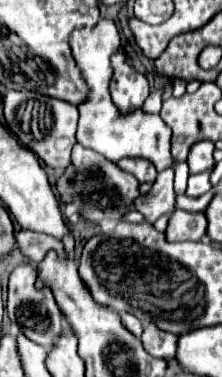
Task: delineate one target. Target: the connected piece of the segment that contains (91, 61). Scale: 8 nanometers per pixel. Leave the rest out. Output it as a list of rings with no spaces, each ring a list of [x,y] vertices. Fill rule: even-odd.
[[[101,19],[97,27],[93,29],[77,29],[73,31],[71,37],[71,51],[73,57],[89,83],[89,99],[79,105],[79,129],[77,129],[77,141],[83,147],[89,147],[101,155],[105,155],[111,161],[119,161],[123,157],[141,157],[147,159],[155,165],[157,171],[163,171],[167,167],[173,167],[175,171],[175,193],[183,195],[187,189],[187,177],[189,177],[189,167],[187,163],[177,163],[171,159],[169,153],[169,139],[171,139],[171,129],[163,123],[159,115],[147,115],[141,109],[133,111],[129,115],[119,115],[117,107],[111,103],[109,95],[109,81],[111,81],[111,55],[121,47],[119,31],[113,21]]]

